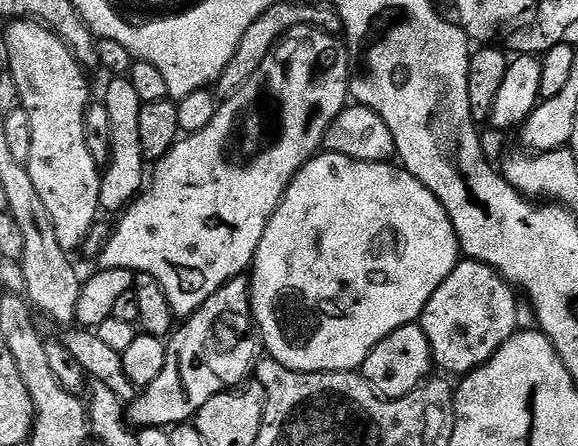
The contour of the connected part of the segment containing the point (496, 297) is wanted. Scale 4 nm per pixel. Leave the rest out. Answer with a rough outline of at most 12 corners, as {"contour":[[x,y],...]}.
{"contour":[[464,258],[418,319],[445,375],[517,333],[517,291]]}

